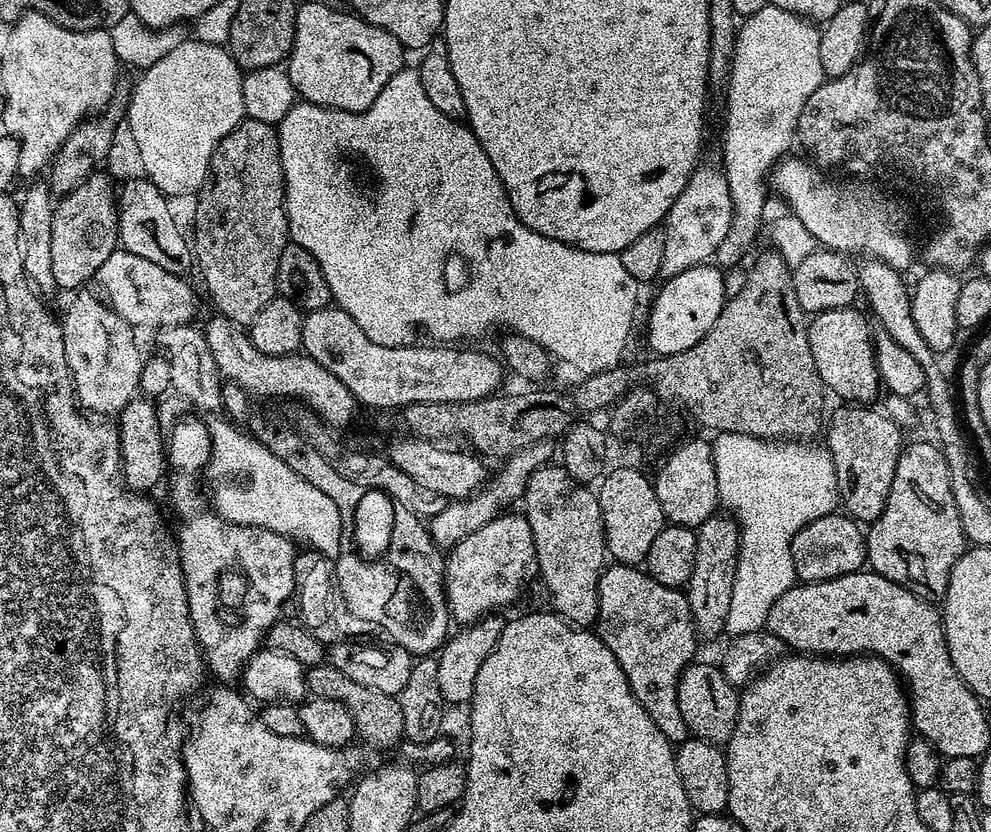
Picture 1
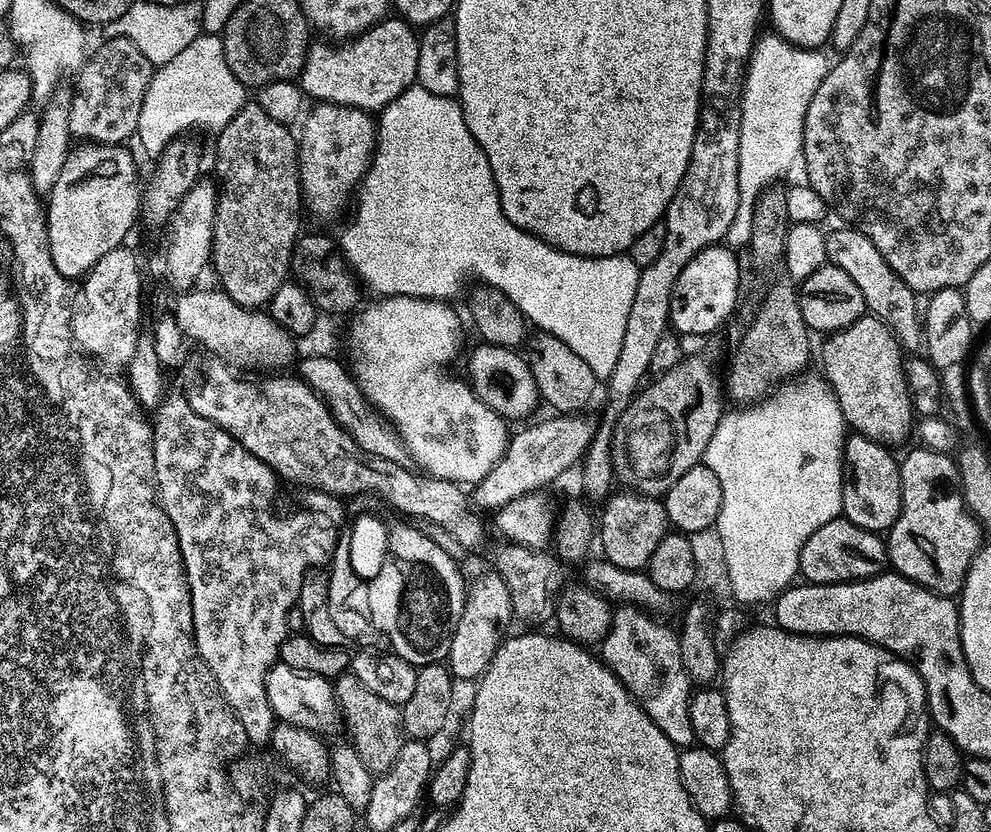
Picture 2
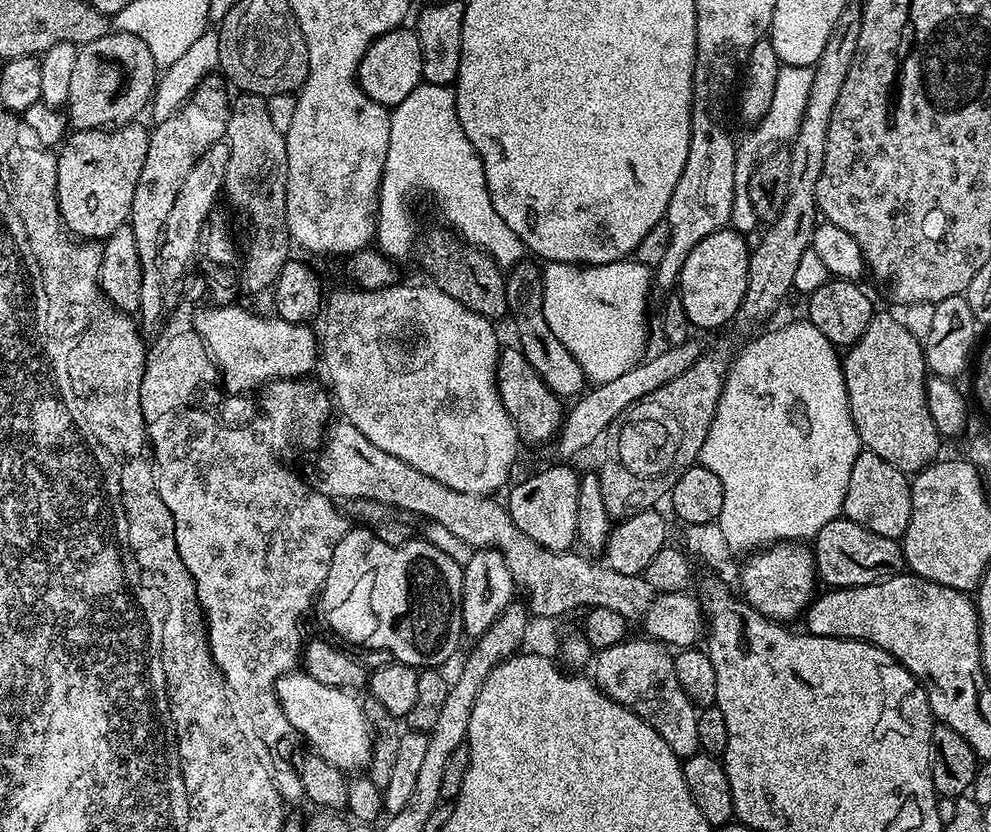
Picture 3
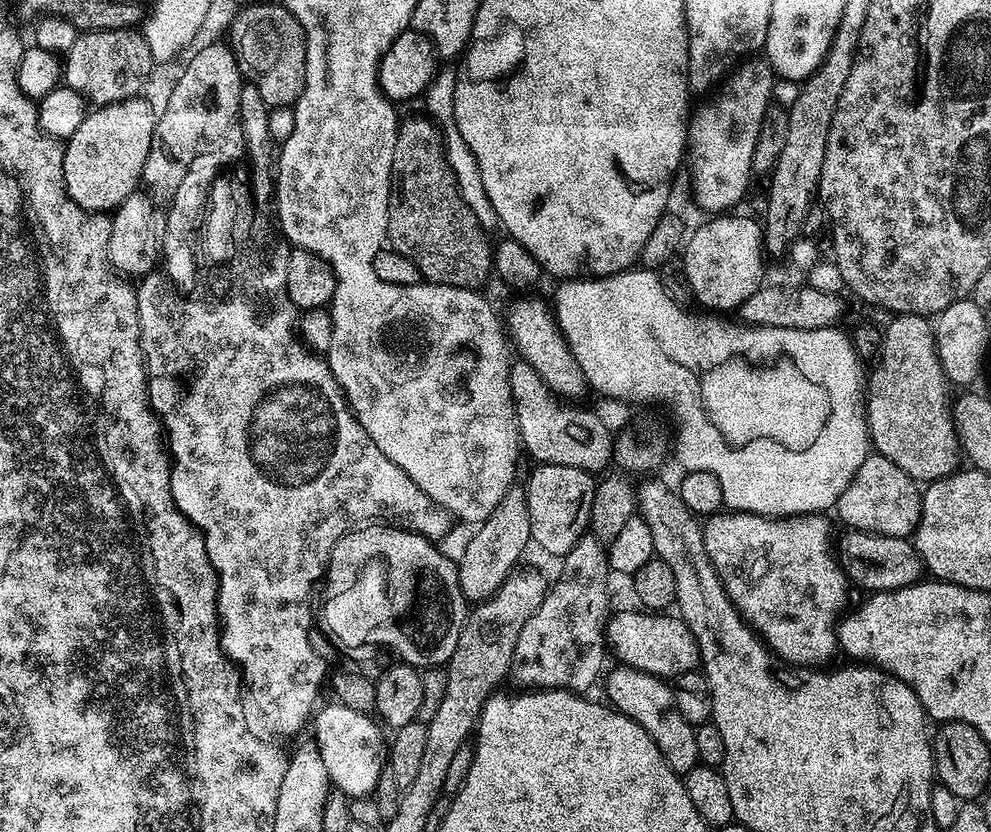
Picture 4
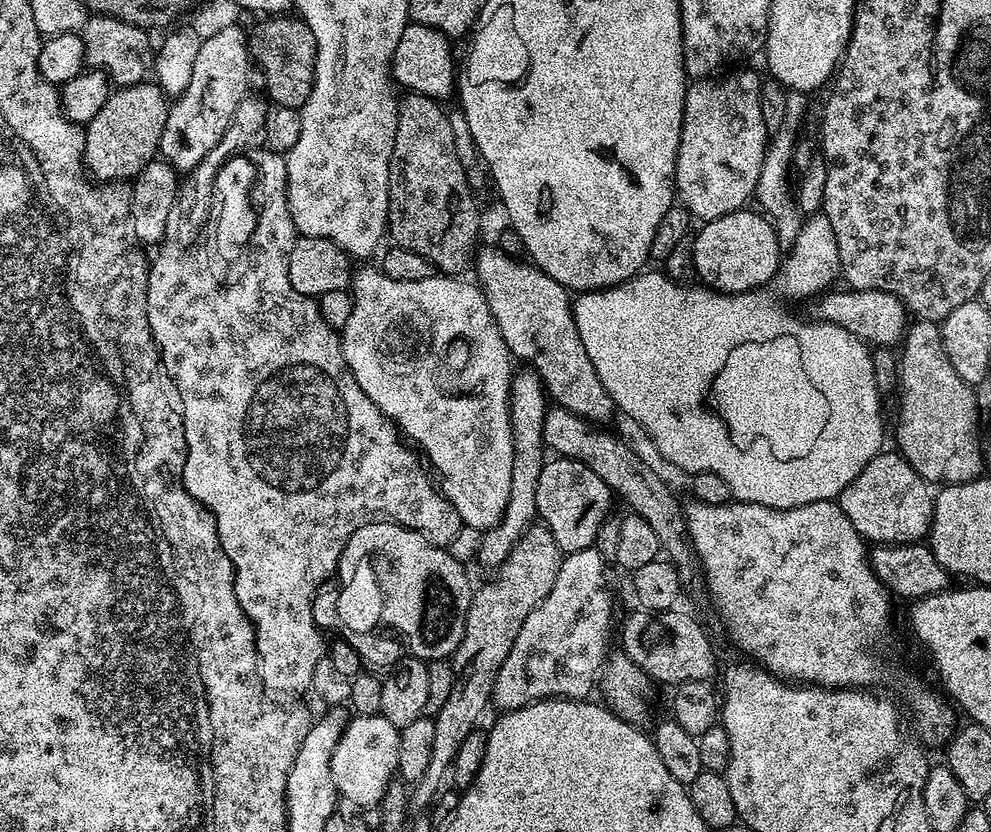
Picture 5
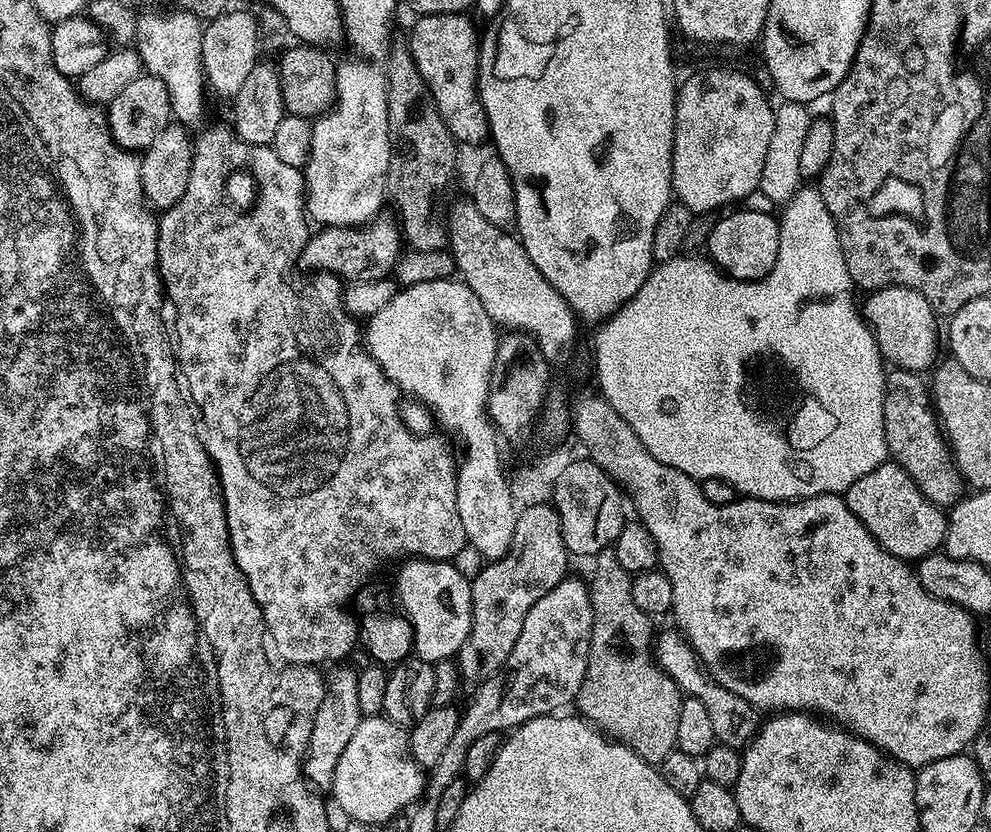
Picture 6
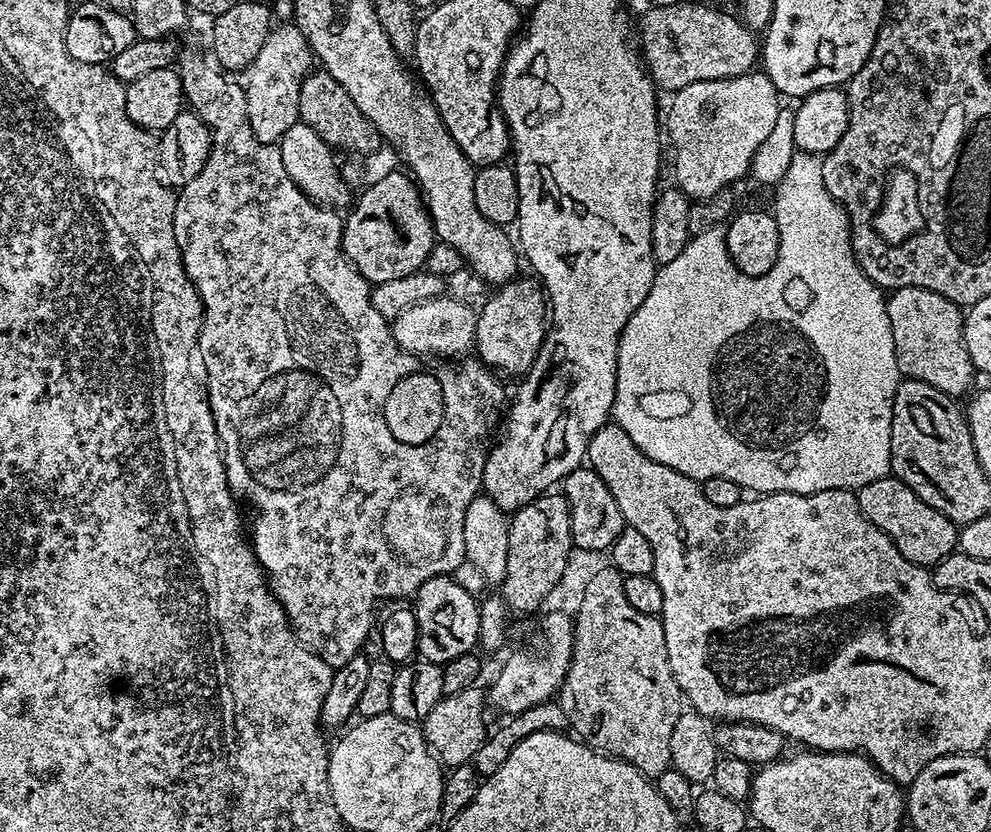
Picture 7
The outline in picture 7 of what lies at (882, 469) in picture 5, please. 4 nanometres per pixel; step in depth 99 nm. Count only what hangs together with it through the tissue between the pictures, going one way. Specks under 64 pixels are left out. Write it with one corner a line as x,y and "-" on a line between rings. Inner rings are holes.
893,474
878,478
856,492
856,501
860,503
860,512
894,546
898,546
898,554
910,562
921,566
931,566
942,562
951,552
958,548
958,528
950,518
944,517
938,510
922,502
906,482
902,482

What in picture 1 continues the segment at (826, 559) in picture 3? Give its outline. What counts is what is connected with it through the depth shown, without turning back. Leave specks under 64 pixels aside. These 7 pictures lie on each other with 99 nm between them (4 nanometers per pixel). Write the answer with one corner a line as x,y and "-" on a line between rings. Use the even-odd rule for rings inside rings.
847,514
823,516
798,532
792,540
792,557
796,575
804,582
833,580
861,571
868,559
865,529

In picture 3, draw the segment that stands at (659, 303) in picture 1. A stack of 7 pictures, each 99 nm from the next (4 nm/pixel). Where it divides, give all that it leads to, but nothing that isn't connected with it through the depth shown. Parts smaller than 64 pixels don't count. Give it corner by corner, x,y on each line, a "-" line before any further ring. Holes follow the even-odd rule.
731,227
719,228
690,250
690,258
686,258
686,266
682,266
678,293
693,329
720,328
735,317
748,285
750,244
744,240
747,239

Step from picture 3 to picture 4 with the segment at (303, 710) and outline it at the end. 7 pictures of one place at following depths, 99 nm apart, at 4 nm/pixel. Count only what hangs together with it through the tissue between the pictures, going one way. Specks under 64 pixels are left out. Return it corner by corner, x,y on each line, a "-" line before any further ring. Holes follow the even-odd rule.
339,702
331,703
324,709
321,707
314,716
314,743
322,762
326,762
328,779
337,791
345,792
350,798
371,797
386,766
386,736
380,733
381,725
369,713
350,710
350,706

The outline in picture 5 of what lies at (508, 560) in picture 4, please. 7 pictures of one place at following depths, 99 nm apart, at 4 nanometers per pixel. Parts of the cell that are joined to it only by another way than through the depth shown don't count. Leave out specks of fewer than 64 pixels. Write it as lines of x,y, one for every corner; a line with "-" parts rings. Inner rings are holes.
535,370
523,371
517,371
513,375
508,399
510,426
514,438
514,470
510,470
510,498
506,498
506,510
502,518
496,523
495,528
484,532
482,546
476,551
476,560
492,570
499,569
500,564
506,562
522,534
526,534
528,527
538,520
538,474
542,474
542,466
546,459
544,419
550,407
550,397
544,391
544,381

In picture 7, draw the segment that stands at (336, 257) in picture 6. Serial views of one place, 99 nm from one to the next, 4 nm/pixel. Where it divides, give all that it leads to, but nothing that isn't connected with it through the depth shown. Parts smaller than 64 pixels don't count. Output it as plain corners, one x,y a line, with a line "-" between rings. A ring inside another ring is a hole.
397,170
386,174
386,178
378,178
378,182
367,185
364,193
356,200
349,216
343,217
344,233
342,234
342,250
345,258
356,267
358,274
375,286
382,282
394,282
394,278
406,278
410,274
421,271
428,263
428,255
432,245
437,243
436,233
432,230
432,218
428,215
426,201
413,177

